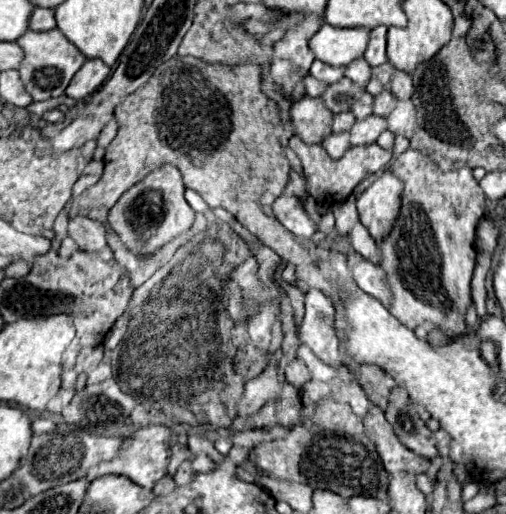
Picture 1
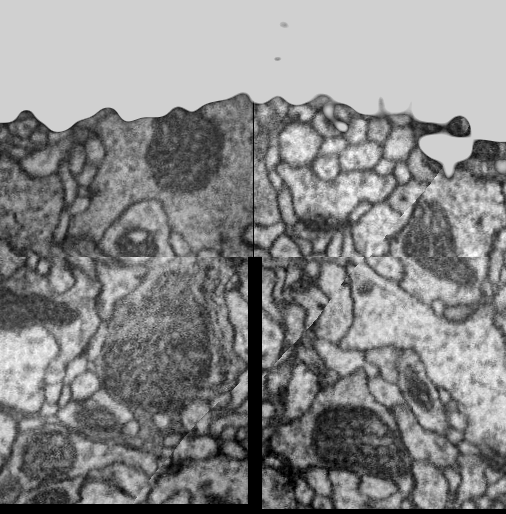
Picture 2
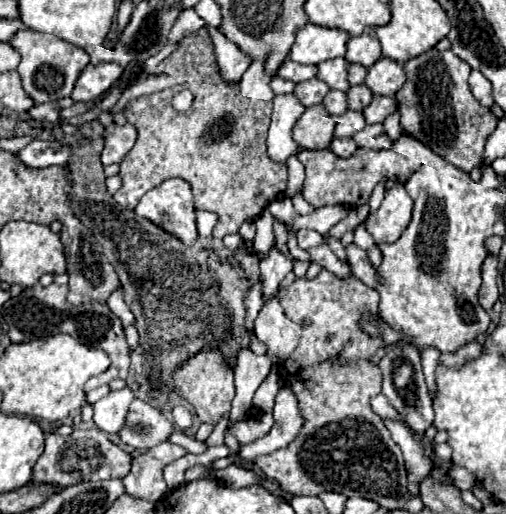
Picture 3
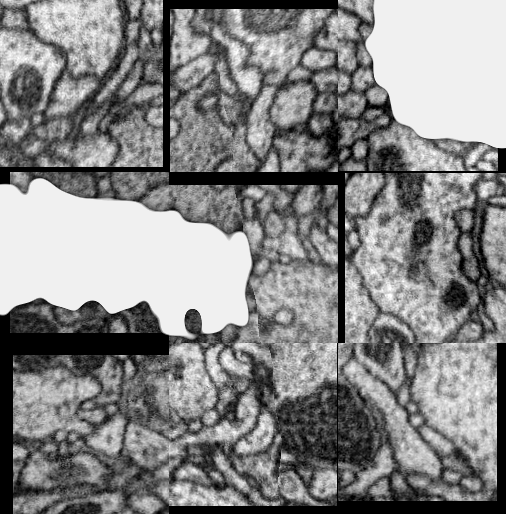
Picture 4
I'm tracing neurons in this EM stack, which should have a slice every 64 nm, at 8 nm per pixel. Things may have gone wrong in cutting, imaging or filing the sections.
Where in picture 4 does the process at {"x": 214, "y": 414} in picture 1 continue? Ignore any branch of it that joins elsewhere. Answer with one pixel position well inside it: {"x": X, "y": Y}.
{"x": 175, "y": 378}

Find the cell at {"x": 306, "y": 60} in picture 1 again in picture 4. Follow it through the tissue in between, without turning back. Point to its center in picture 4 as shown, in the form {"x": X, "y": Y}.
{"x": 261, "y": 134}

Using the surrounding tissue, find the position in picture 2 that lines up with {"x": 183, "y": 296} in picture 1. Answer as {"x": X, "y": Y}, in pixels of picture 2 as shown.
{"x": 170, "y": 308}

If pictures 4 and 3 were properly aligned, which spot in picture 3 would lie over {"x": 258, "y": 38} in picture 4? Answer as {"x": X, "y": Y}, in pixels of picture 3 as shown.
{"x": 236, "y": 42}

